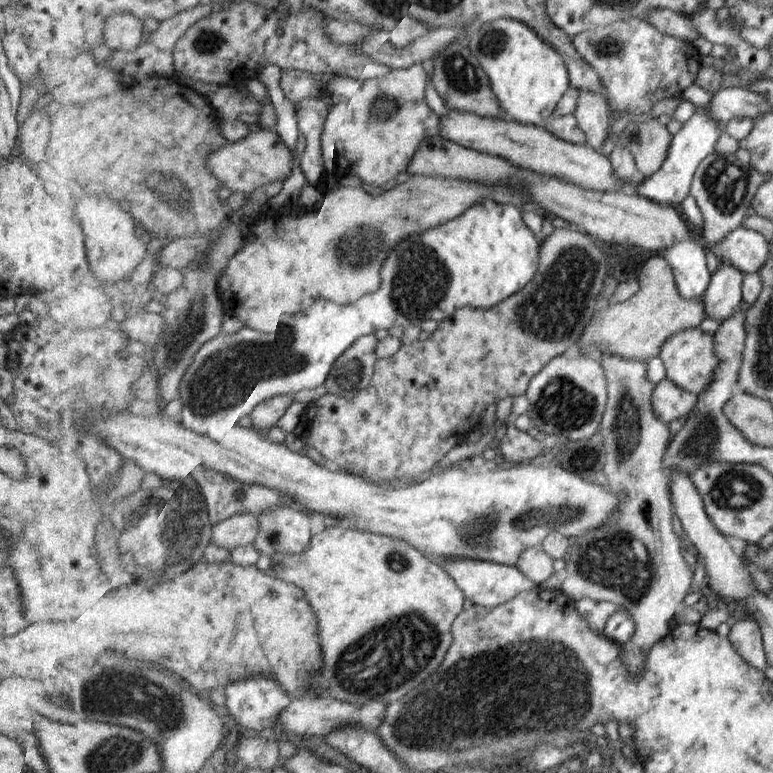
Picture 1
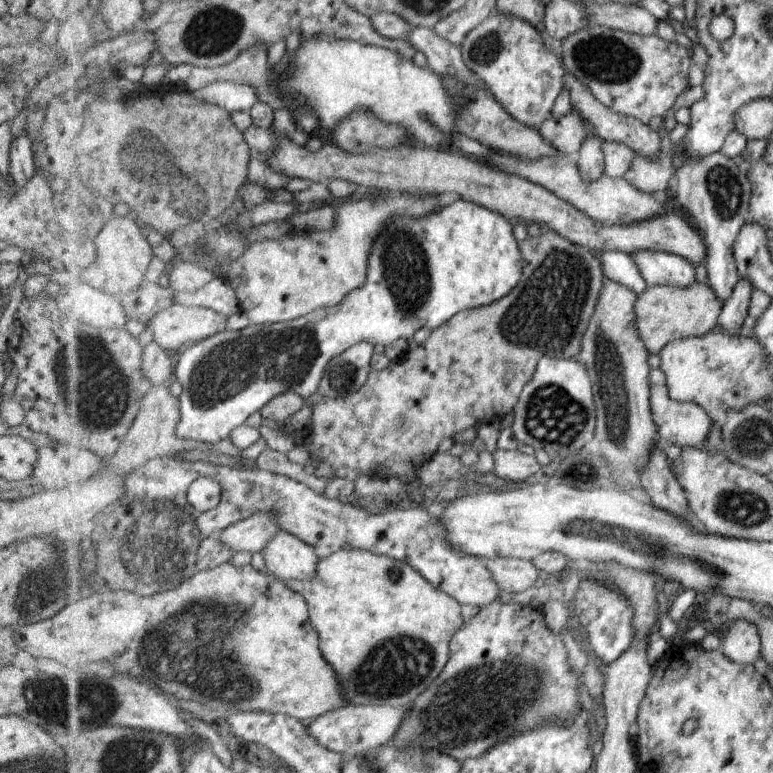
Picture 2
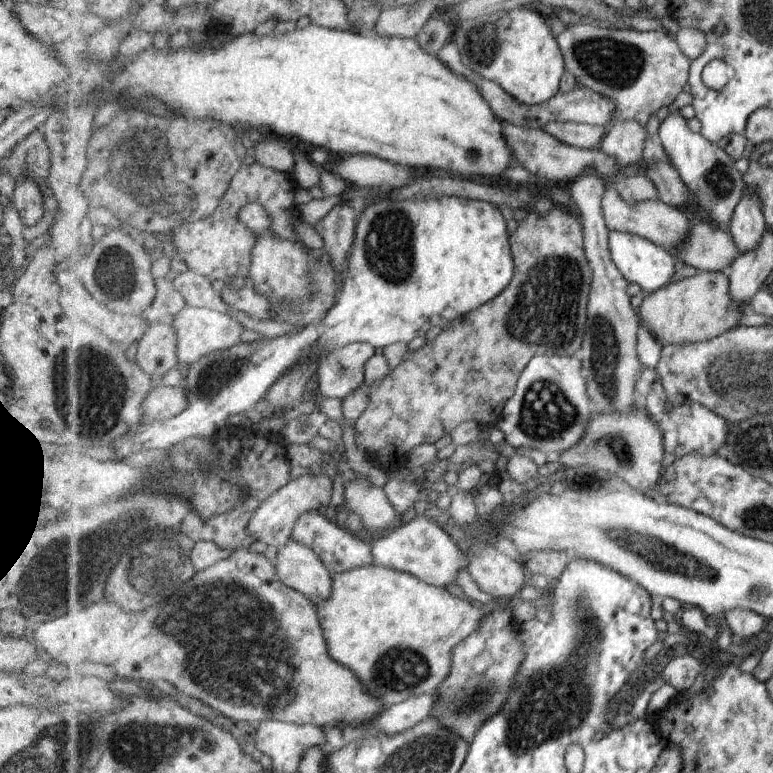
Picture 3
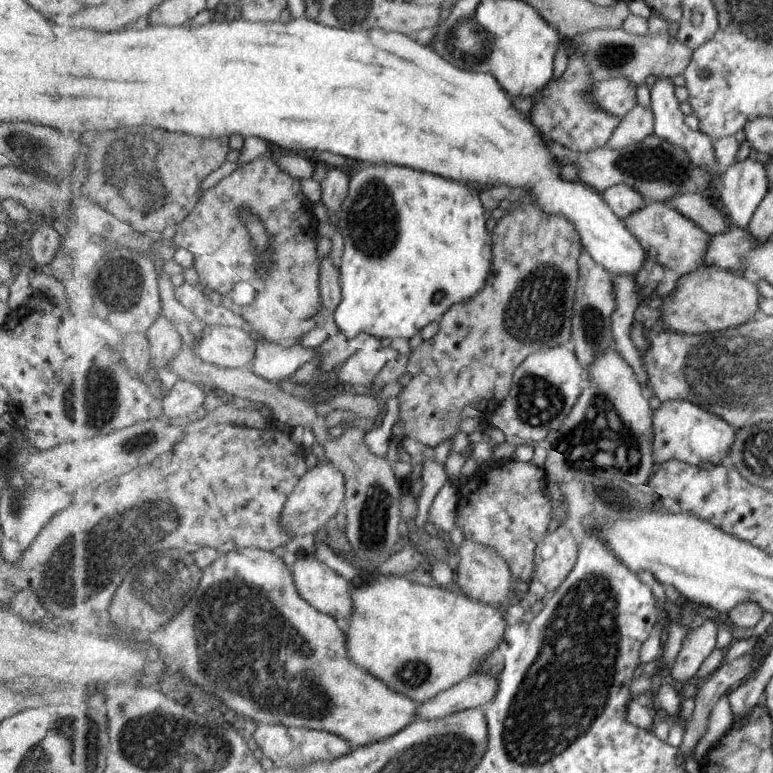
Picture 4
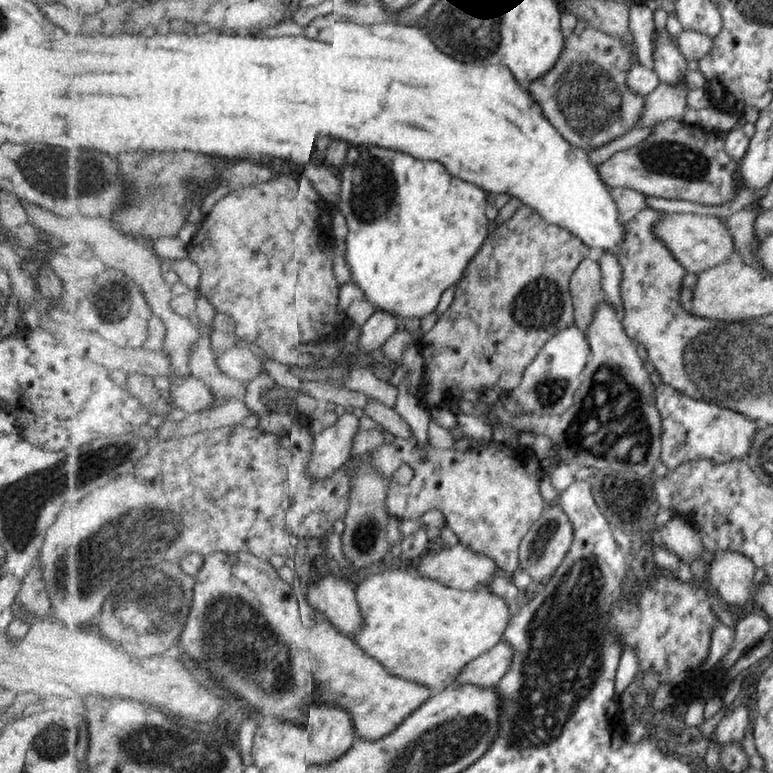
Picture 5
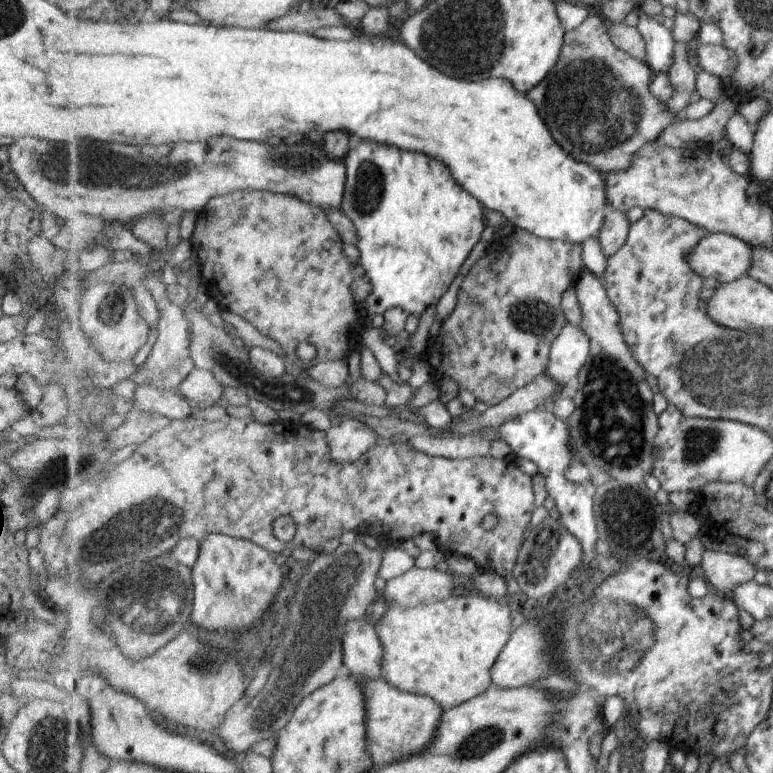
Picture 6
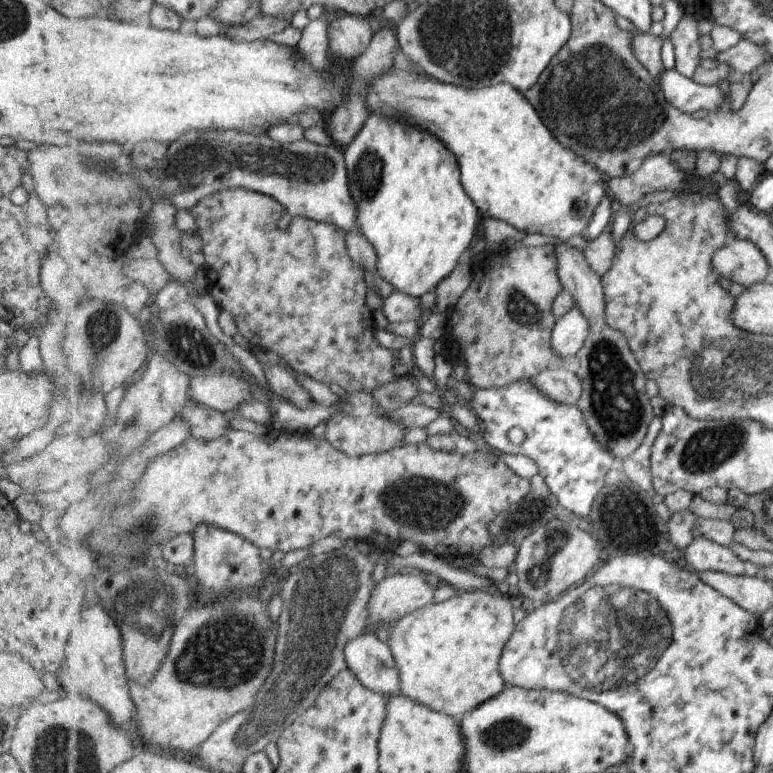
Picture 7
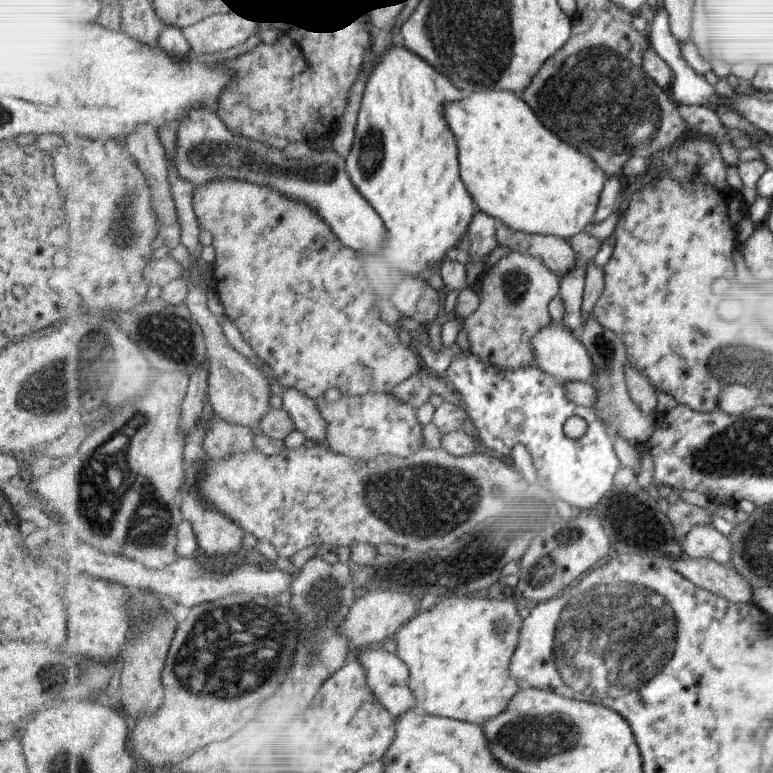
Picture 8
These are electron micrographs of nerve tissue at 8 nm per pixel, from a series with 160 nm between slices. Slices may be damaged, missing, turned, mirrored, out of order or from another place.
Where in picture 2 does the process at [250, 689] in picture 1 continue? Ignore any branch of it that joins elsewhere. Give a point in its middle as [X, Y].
[290, 739]

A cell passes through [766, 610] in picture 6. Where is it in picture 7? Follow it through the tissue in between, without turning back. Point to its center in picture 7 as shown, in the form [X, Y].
[754, 594]

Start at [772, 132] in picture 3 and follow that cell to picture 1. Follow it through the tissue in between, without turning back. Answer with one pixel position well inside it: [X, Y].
[730, 103]

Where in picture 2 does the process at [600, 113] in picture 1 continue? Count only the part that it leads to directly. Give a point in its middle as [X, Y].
[591, 162]

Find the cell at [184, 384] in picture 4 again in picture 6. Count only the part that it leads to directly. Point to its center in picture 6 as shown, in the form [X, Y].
[203, 388]

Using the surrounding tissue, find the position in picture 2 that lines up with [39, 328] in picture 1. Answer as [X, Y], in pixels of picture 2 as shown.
[44, 318]

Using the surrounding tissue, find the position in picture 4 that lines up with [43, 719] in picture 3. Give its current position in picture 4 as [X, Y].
[50, 722]

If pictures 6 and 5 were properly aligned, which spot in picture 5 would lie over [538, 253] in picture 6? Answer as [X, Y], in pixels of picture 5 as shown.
[538, 241]

